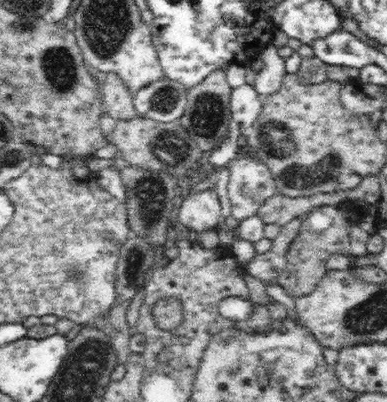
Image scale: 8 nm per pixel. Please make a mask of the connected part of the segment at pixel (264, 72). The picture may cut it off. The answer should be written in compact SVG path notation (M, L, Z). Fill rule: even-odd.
M271 42L262 46L259 54L264 62L263 69L257 73L253 87L264 97L277 93L287 77L285 61L277 54L277 47Z

